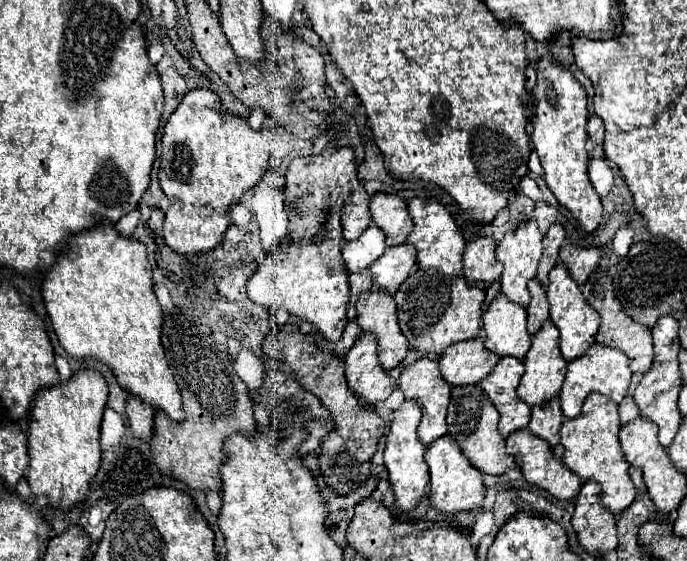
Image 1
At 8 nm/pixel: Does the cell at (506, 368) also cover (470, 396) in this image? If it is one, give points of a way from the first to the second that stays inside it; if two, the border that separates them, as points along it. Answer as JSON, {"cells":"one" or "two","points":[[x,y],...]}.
{"cells":"two","points":[[480,385],[485,395],[489,397],[490,402],[493,403],[498,411],[498,430],[501,437],[506,438]]}

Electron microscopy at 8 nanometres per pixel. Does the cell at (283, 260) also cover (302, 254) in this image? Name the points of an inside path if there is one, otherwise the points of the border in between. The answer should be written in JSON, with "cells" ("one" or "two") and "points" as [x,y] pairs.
{"cells":"one","points":[[298,262]]}

